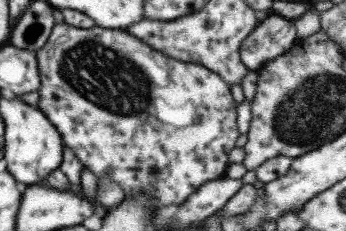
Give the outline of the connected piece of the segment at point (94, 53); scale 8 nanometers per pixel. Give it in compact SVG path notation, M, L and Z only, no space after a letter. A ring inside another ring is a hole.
M56 23L53 28L48 40L36 51L41 79L41 86L37 91L39 100L36 108L58 129L62 136L63 147L71 149L86 170L93 172L98 179L110 176L110 180L114 180L122 186L125 198L134 198L140 192L152 196L156 209L169 204L181 205L204 183L224 176L227 166L230 164L228 154L235 148L240 132L236 124L237 104L233 100L231 86L222 80L222 76L218 76L218 73L212 72L202 65L185 63L162 54L162 52L156 52L148 44L140 42L138 38L134 38L122 30L108 30L108 28L98 28L98 26L84 30L84 28L76 28L76 26L66 23ZM166 112L174 114L176 120L174 122L168 120Z

